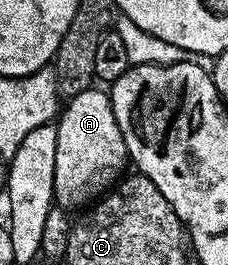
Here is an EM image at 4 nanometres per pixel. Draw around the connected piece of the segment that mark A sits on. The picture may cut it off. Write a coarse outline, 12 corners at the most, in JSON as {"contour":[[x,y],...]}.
{"contour":[[107,90],[58,115],[55,202],[99,200],[130,163]]}

